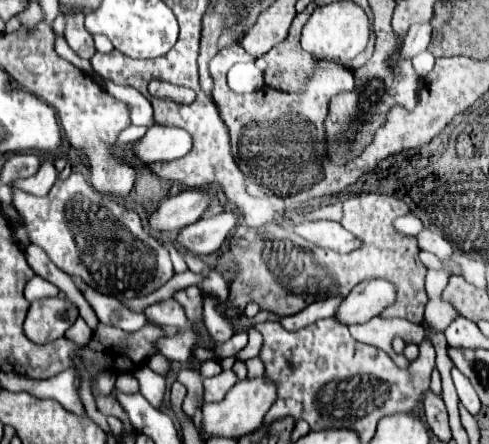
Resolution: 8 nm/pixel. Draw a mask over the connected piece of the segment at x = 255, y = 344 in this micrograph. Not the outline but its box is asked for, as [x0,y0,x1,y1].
[237,330,263,360]

